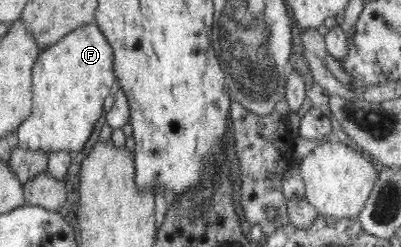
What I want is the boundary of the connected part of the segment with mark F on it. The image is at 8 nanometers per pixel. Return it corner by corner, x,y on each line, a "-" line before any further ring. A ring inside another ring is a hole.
95,21
80,25
63,36
59,42
41,49
31,70
33,98
31,112
18,128
19,145
23,149
53,153
58,151
81,151
87,144
95,123
103,114
103,102
116,84
113,51

